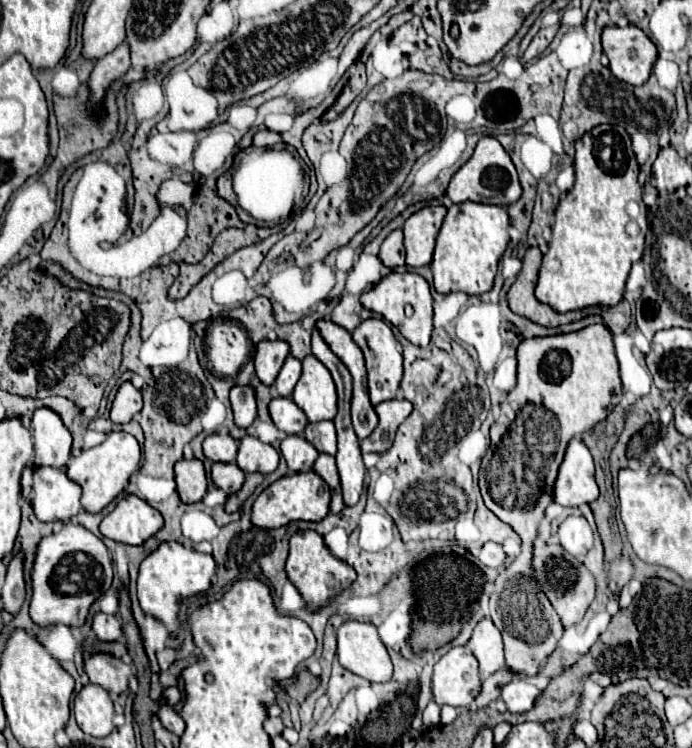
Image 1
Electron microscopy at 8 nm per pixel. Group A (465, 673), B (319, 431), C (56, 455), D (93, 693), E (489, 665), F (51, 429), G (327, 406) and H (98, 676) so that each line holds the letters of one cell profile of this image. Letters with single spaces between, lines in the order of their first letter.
A
B
C F
D
E
G
H

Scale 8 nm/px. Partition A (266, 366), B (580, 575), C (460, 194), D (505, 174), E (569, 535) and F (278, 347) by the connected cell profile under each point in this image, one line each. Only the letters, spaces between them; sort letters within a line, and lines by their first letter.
A F
B
C D
E

